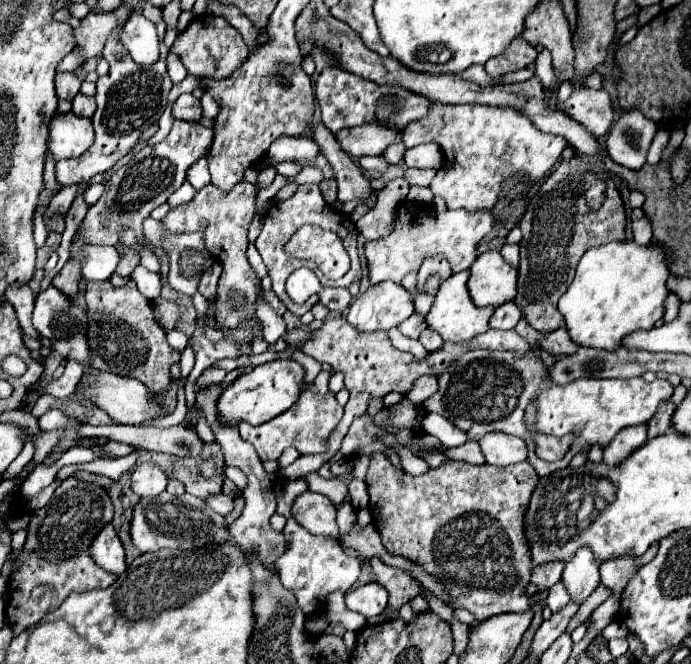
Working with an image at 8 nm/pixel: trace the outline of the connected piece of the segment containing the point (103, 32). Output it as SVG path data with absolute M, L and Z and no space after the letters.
M121 7L119 11L111 13L89 13L81 19L81 25L73 29L75 45L81 47L81 55L85 55L85 61L97 57L103 51L103 45L109 37L109 33L117 27L119 21L125 21L129 15L127 7Z

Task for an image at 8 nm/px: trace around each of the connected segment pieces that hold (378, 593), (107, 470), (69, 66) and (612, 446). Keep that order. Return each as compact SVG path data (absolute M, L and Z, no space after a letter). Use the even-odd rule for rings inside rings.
M367 583L367 585L351 589L347 593L345 605L347 605L347 609L357 611L369 619L369 617L383 613L387 599L389 599L389 595L387 595L385 587L381 587L379 583Z
M129 453L127 457L119 457L119 459L95 459L89 463L67 465L59 471L57 479L67 479L76 471L87 471L87 473L105 475L117 481L123 473L131 471L137 465L137 459L139 459L139 453Z
M73 49L59 65L57 65L57 73L65 73L65 71L75 71L79 67L81 59L79 59L79 49Z
M627 427L625 431L621 431L621 435L617 435L617 439L613 439L613 443L609 443L609 447L605 447L603 461L607 465L615 465L623 461L627 455L631 455L645 441L647 441L647 427Z

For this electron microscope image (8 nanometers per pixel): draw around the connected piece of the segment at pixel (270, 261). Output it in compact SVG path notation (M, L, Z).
M299 185L299 189L295 191L293 197L289 197L289 199L285 199L285 201L275 201L275 203L269 207L269 211L265 213L265 221L263 221L261 235L259 235L257 241L255 241L257 251L261 253L263 263L265 263L265 267L269 269L269 277L271 277L271 281L273 281L273 291L275 291L277 297L285 303L285 307L287 307L293 315L297 315L297 317L301 317L303 313L311 311L311 307L319 301L319 295L309 297L303 305L295 305L295 303L289 299L287 291L285 291L285 281L287 281L287 277L289 277L295 269L299 269L299 267L312 269L321 277L321 273L319 273L319 269L317 269L317 265L313 261L309 260L306 261L304 265L301 265L301 259L295 259L295 257L291 257L289 253L285 253L285 243L291 239L291 233L295 233L301 225L319 225L319 227L325 227L325 229L337 233L337 235L341 237L341 241L345 241L343 245L345 245L345 249L347 249L347 253L349 253L349 257L351 257L351 269L343 275L343 279L339 279L337 283L335 283L335 281L329 281L329 285L349 287L353 281L359 281L359 279L361 279L361 263L359 263L359 255L357 255L357 229L355 229L355 225L351 223L351 219L349 219L347 215L343 217L337 209L333 209L331 205L325 203L325 199L323 199L323 195L321 195L321 191L319 191L319 185Z

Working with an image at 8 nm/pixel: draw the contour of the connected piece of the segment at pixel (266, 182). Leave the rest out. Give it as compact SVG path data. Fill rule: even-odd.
M263 167L263 169L259 171L259 175L257 175L257 187L259 187L259 189L265 189L265 187L269 187L269 185L273 183L275 175L277 175L275 167Z

